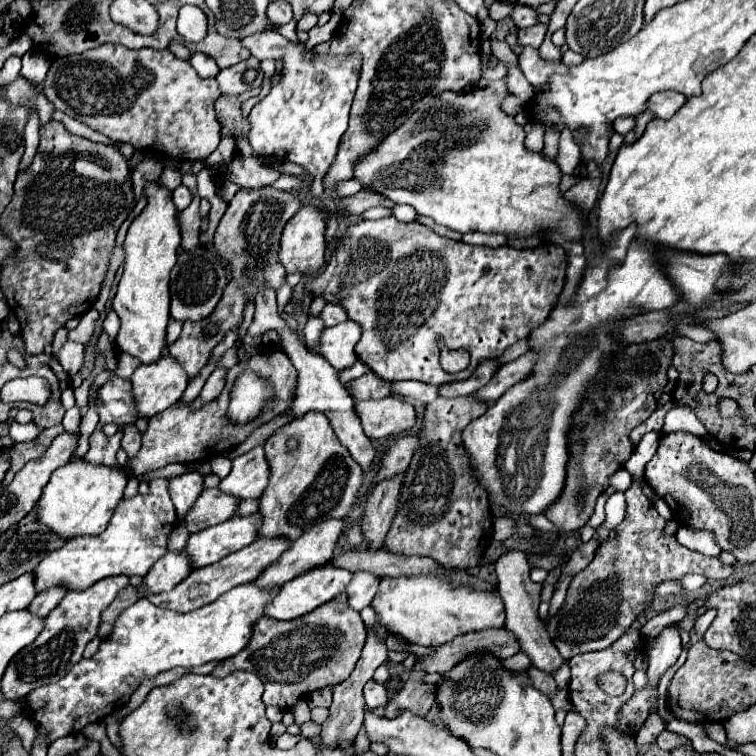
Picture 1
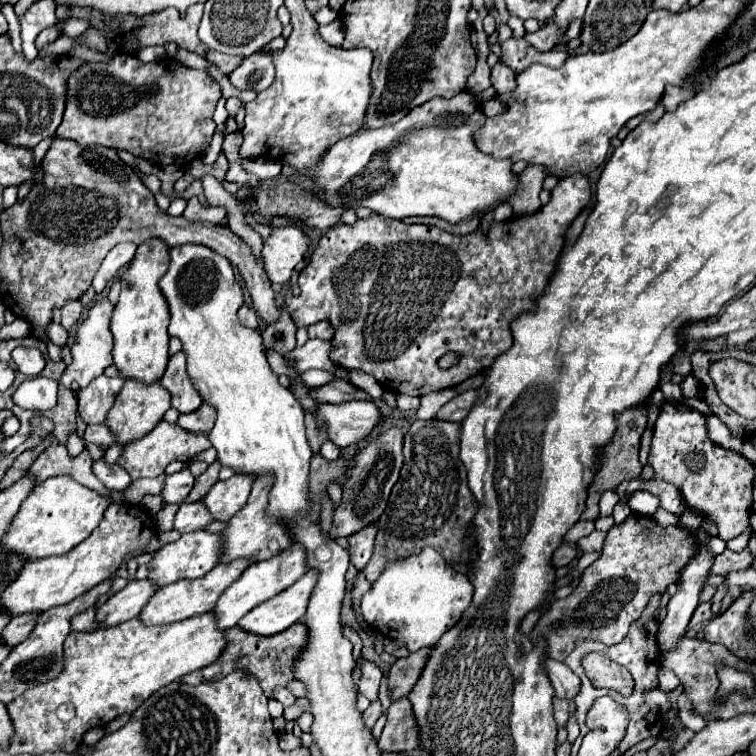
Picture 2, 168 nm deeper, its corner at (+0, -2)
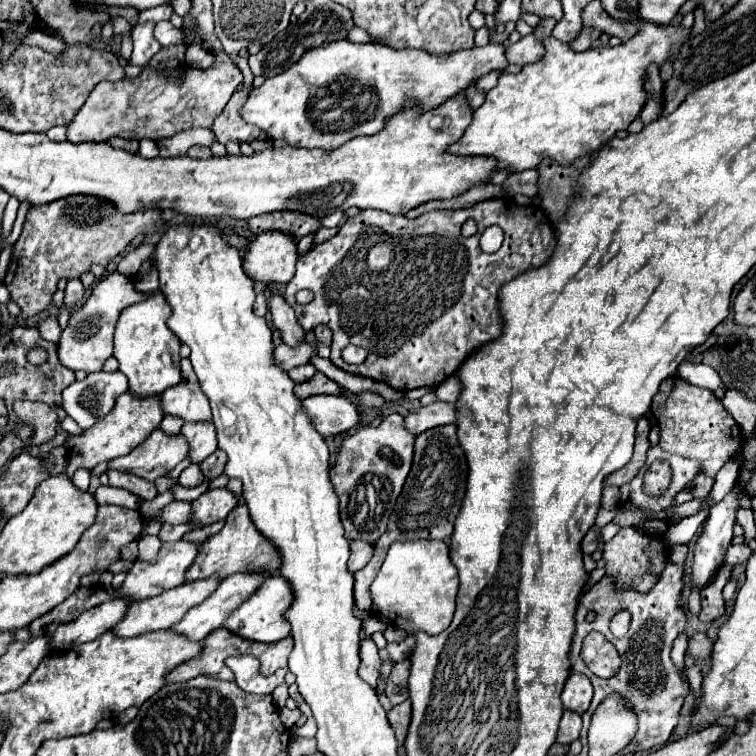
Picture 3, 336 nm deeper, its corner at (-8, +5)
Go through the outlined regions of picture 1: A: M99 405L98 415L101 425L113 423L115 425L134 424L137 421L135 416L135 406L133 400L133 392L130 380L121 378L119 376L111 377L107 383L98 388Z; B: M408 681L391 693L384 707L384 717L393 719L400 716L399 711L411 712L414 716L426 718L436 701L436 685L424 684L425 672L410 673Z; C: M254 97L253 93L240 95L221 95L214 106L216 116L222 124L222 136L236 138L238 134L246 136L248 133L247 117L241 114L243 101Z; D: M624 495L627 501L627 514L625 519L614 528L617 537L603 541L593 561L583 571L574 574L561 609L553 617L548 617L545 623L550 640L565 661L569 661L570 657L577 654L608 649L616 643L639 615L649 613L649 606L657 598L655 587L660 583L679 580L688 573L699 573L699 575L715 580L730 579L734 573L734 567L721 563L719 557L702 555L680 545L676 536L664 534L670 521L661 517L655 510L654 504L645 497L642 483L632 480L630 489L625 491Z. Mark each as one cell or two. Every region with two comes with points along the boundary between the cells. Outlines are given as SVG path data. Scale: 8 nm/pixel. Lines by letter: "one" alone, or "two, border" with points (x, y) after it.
A: one
B: one
C: one
D: one

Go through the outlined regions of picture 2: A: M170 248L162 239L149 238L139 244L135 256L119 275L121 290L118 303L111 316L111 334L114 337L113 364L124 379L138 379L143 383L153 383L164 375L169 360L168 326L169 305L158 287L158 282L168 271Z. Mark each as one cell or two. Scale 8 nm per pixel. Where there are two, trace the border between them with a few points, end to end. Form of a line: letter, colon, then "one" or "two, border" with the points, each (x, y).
A: one

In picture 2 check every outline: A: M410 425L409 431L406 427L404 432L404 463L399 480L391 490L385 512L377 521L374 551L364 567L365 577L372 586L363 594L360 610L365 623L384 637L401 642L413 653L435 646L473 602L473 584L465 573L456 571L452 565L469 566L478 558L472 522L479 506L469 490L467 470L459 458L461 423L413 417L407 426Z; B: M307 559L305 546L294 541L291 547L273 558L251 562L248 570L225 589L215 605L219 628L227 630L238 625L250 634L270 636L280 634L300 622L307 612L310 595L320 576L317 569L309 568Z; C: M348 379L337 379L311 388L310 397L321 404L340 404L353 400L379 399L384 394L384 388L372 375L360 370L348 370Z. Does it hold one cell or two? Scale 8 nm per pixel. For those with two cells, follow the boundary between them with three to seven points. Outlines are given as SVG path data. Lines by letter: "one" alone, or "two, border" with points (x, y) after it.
A: two, border (451, 565), (431, 546), (424, 546), (416, 554), (388, 562), (371, 583)
B: two, border (309, 570), (287, 588), (251, 608), (237, 624)
C: two, border (349, 379), (355, 386), (364, 390), (370, 399)

